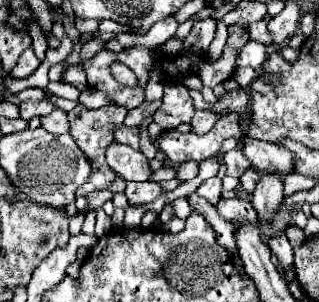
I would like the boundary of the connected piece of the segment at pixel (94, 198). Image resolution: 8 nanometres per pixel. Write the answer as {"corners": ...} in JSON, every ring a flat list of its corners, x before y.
{"corners":[[94,191,94,193,88,193,86,195,86,201,88,201,88,207,90,209,102,207,108,199,112,199,112,193,110,191]]}

